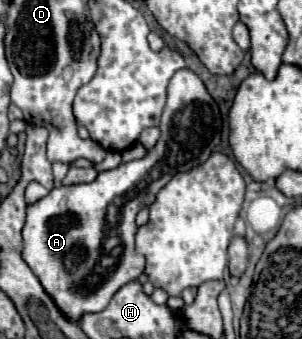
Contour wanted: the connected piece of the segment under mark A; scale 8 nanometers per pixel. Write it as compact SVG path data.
M178 70L168 84L168 100L160 120L160 140L154 148L146 152L144 158L120 164L114 170L100 172L98 178L90 184L72 184L72 186L56 186L38 200L36 204L26 208L26 224L22 230L24 236L24 260L32 272L36 272L38 280L48 288L48 294L72 316L72 320L80 320L86 312L100 312L108 306L112 296L128 282L136 280L144 272L144 258L134 250L134 234L136 234L136 214L140 208L150 206L156 198L156 192L168 184L168 180L178 172L188 172L194 166L204 164L212 150L220 144L220 128L222 118L218 104L208 94L204 82L192 70Z

